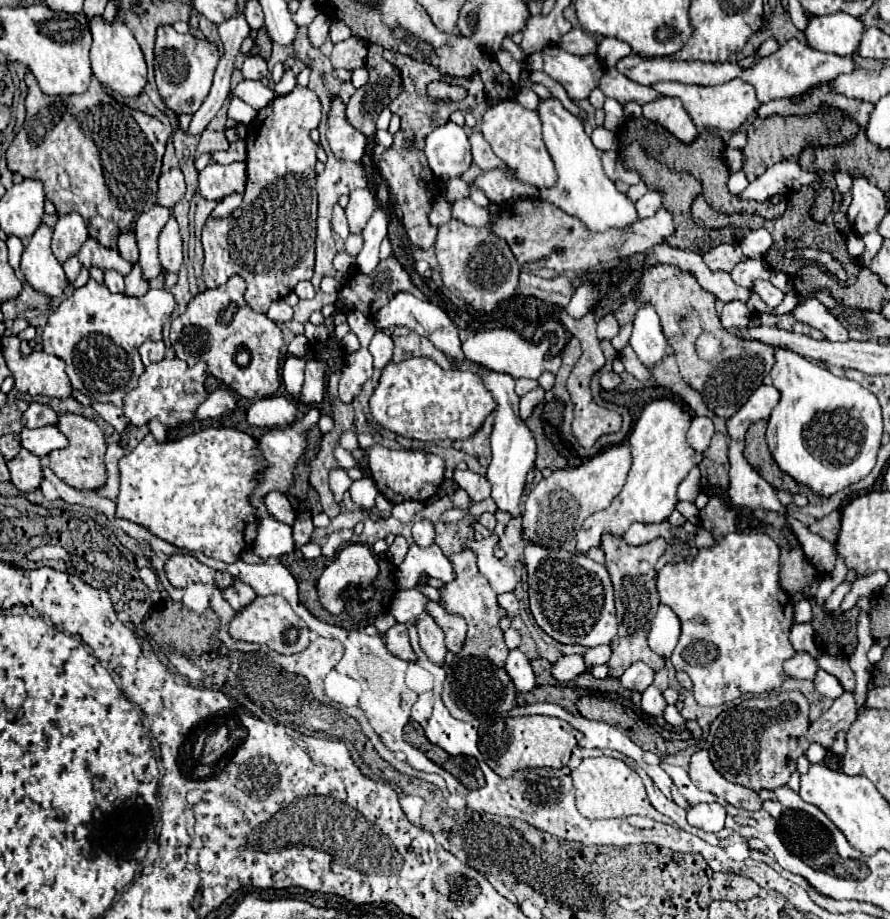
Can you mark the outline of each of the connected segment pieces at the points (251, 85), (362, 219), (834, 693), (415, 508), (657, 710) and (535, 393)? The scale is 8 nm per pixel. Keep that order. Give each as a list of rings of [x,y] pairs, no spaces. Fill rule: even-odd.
[[[243,80],[243,82],[239,82],[239,86],[233,90],[233,96],[241,98],[249,106],[253,106],[255,110],[265,108],[265,104],[269,104],[275,98],[273,90],[263,86],[259,80]]]
[[[353,190],[349,194],[349,204],[345,208],[345,214],[347,214],[347,222],[349,222],[349,230],[355,234],[355,232],[361,232],[367,224],[367,220],[371,218],[375,210],[375,198],[369,190]]]
[[[821,668],[817,670],[817,676],[815,676],[813,684],[815,684],[817,692],[821,692],[823,696],[829,696],[829,698],[839,698],[844,692],[841,682],[835,676],[831,676],[829,672],[821,670]]]
[[[405,500],[405,502],[393,506],[393,518],[401,520],[401,522],[411,522],[419,510],[421,510],[421,502]]]
[[[649,686],[643,694],[641,694],[641,708],[651,714],[651,716],[663,716],[667,702],[661,694],[661,690],[657,690],[655,686]]]
[[[537,386],[535,390],[531,390],[531,392],[527,392],[523,398],[521,398],[521,406],[519,406],[519,410],[521,410],[521,418],[523,420],[527,420],[529,416],[531,416],[531,412],[535,410],[535,406],[543,400],[543,390]]]

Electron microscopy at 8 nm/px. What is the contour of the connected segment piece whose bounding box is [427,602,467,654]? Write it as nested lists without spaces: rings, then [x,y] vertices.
[[[429,602],[427,610],[437,620],[437,624],[443,628],[447,648],[457,654],[463,648],[463,642],[465,642],[465,636],[467,636],[467,622],[465,622],[465,618],[447,612],[441,604],[435,604],[435,602]]]

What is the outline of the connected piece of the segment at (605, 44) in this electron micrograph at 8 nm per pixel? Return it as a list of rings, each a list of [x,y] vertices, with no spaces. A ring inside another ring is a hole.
[[[603,38],[597,46],[597,56],[601,58],[601,62],[607,68],[613,68],[617,64],[617,60],[629,56],[633,50],[629,48],[629,44],[617,40],[617,38]]]

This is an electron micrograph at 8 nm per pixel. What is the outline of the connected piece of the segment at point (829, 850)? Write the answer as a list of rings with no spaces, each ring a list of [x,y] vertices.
[[[783,786],[783,788],[777,788],[775,790],[775,794],[777,794],[777,800],[785,806],[785,810],[783,810],[783,814],[781,814],[781,818],[779,818],[779,836],[781,836],[781,842],[785,844],[785,848],[791,852],[791,854],[795,854],[797,858],[801,858],[807,866],[811,866],[811,868],[815,868],[815,870],[821,870],[821,872],[827,872],[827,874],[835,874],[835,876],[839,876],[839,878],[853,878],[853,880],[863,880],[863,878],[867,878],[869,876],[869,858],[865,858],[865,860],[843,860],[839,854],[837,854],[837,850],[833,850],[835,848],[835,844],[833,844],[833,840],[825,840],[825,826],[819,822],[819,820],[815,820],[813,816],[809,816],[809,804],[807,802],[803,802],[801,800],[801,796],[797,794],[797,792],[793,792],[791,788],[787,788],[787,786]]]

